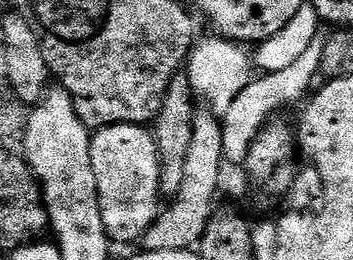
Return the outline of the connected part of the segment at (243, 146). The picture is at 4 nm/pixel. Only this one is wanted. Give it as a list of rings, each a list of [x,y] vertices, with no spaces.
[[[318,33],[315,41],[311,41],[311,45],[298,54],[301,56],[294,63],[289,63],[286,67],[281,67],[278,71],[263,76],[262,79],[254,78],[247,85],[247,89],[243,89],[243,93],[239,93],[239,97],[235,97],[235,101],[228,107],[227,113],[220,116],[226,164],[244,164],[251,145],[257,140],[262,129],[276,116],[273,114],[283,110],[284,107],[291,106],[292,103],[299,102],[298,104],[300,104],[310,94],[309,86],[312,85],[313,78],[318,78],[323,61],[323,45],[327,45],[328,40],[328,34]]]

